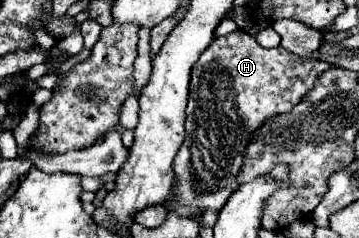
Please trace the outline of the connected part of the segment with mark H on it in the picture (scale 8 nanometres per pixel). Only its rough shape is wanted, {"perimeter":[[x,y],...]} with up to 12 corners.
{"perimeter":[[235,30],[191,72],[167,212],[221,210],[255,130],[331,70]]}

